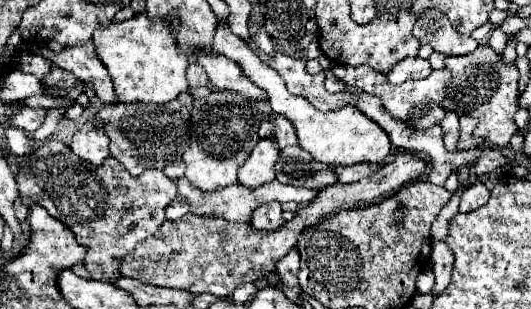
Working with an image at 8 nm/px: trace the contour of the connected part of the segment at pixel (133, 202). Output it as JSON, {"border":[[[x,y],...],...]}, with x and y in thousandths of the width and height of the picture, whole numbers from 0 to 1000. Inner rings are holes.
{"border":[[[87,456],[49,502],[34,540],[30,586],[38,638],[53,670],[79,663],[102,709],[136,741],[147,786],[166,799],[158,864],[173,903],[203,916],[218,916],[230,896],[226,832],[241,825],[264,780],[298,748],[313,709],[309,676],[331,631],[328,586],[298,547],[279,547],[249,573],[211,508],[188,540],[177,540],[143,508],[117,456]],[[87,521],[94,521],[90,553]]]}

